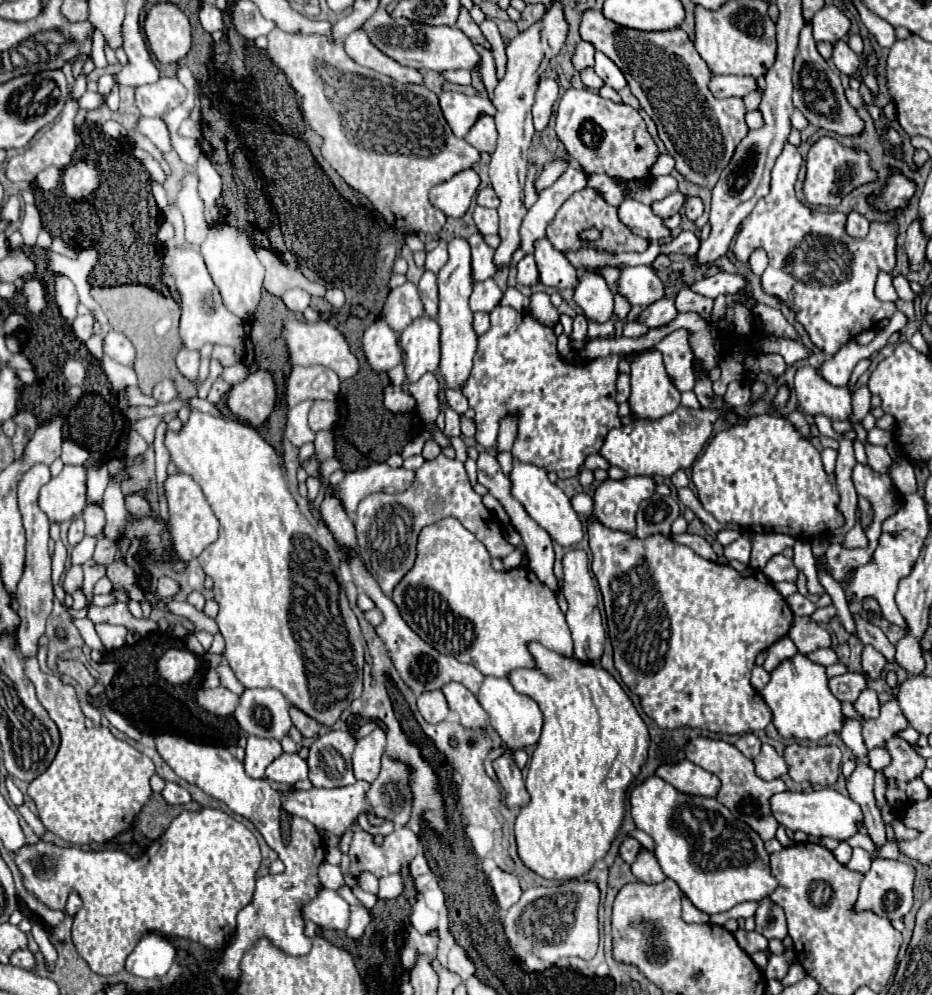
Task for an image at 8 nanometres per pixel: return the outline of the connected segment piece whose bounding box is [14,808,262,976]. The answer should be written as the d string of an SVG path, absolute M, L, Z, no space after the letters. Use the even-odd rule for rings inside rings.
M214 808L182 812L172 820L166 836L153 841L137 859L122 850L62 848L44 838L36 844L24 844L14 854L26 890L44 906L64 910L66 898L78 892L82 910L74 916L72 942L100 976L120 972L126 956L148 932L190 938L212 950L222 948L236 928L238 910L252 900L260 860L254 834L230 814ZM140 864L150 868L150 876Z

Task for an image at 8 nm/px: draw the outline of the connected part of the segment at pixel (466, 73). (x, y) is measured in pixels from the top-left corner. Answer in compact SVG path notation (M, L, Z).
M454 70L454 72L444 72L444 78L455 84L468 86L471 84L471 71L469 70Z

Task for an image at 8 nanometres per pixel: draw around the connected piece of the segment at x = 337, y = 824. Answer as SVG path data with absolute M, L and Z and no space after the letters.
M358 780L356 784L344 786L344 788L332 788L332 790L328 790L328 788L310 788L310 790L284 788L284 790L280 790L280 794L282 794L282 808L290 816L306 818L316 828L322 828L326 832L332 832L336 838L342 838L342 834L358 818L360 812L366 812L370 816L372 824L382 824L382 820L370 812L370 804L366 800L366 790L368 790L368 782Z

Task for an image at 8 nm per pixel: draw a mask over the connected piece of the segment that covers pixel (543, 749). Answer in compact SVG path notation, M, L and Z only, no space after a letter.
M528 642L528 652L536 666L512 670L508 680L516 692L530 696L540 706L544 714L542 738L548 734L550 738L546 736L546 740L550 742L538 742L530 760L526 776L530 802L516 818L516 846L524 866L538 876L546 880L568 880L584 876L592 868L594 860L608 854L616 832L622 826L626 790L646 762L648 728L626 690L608 670L596 664L580 664L580 660L552 652L540 642Z

